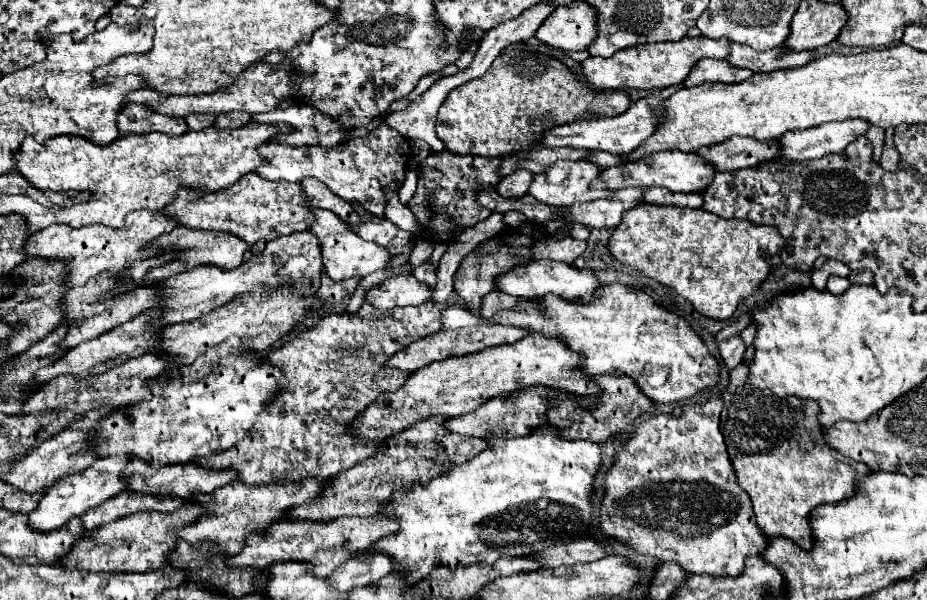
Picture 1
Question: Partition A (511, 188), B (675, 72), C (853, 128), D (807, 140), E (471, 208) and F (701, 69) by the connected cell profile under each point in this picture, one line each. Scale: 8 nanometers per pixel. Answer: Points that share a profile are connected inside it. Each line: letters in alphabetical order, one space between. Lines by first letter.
A
B
C D
E
F

